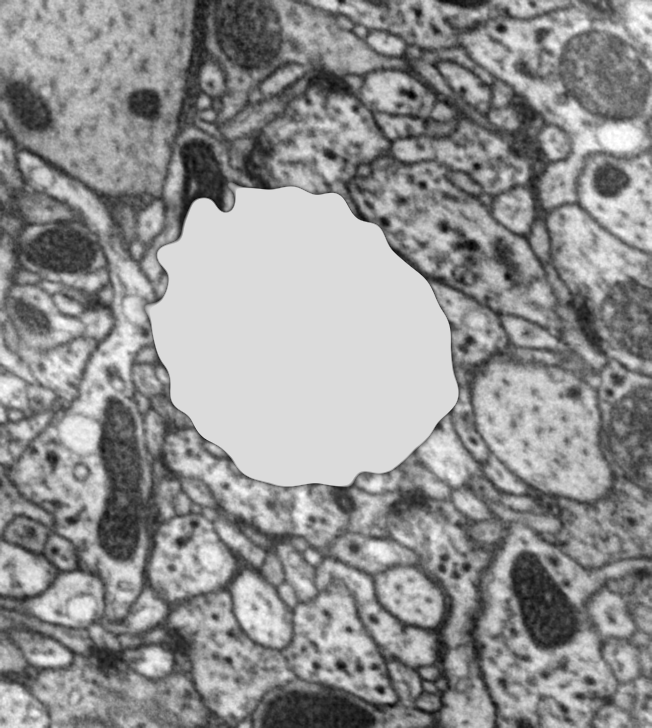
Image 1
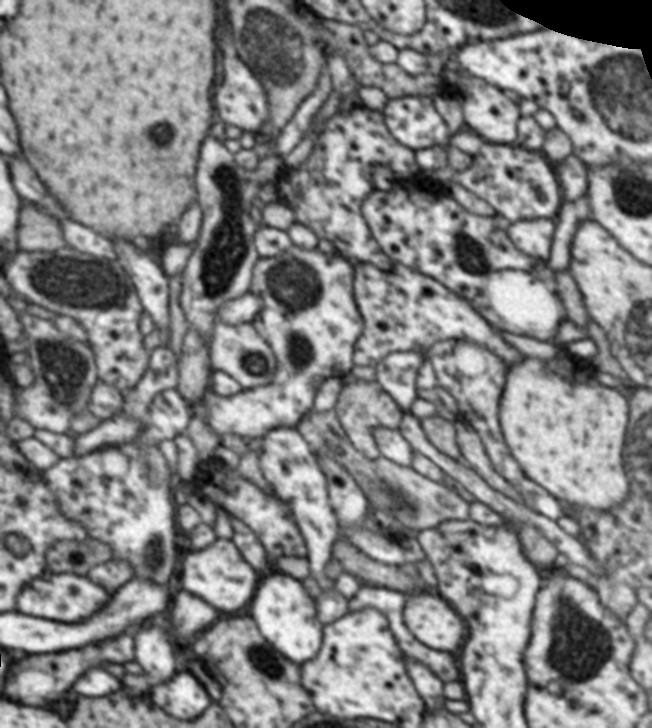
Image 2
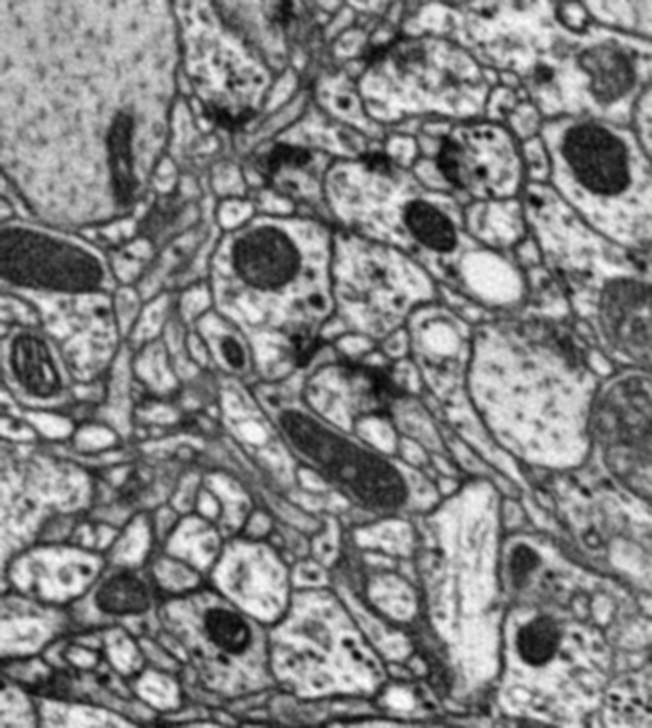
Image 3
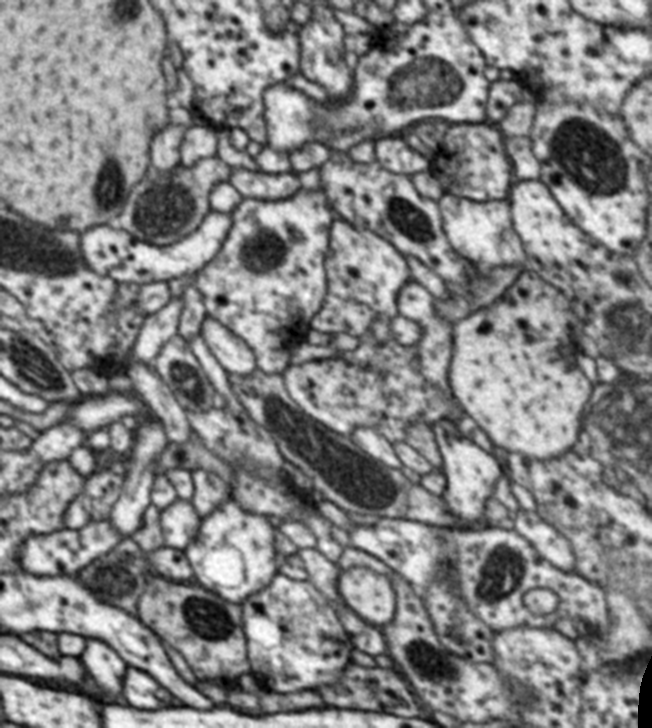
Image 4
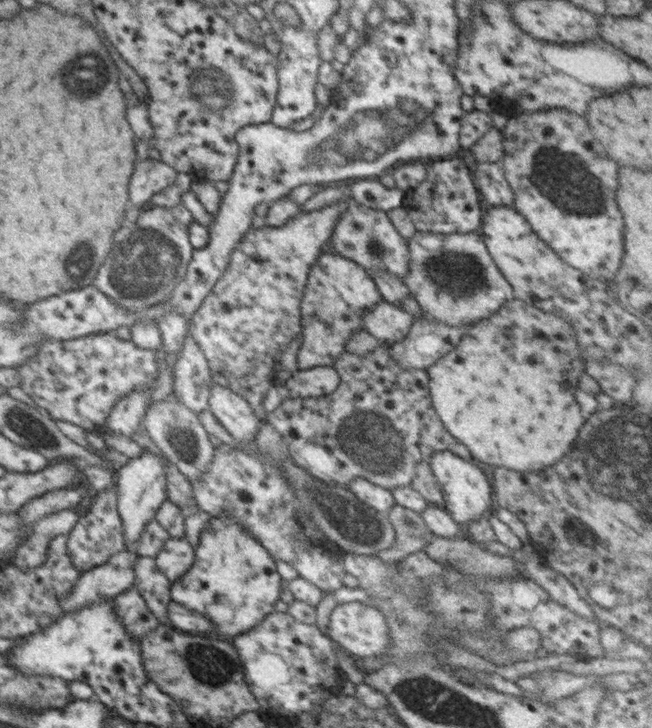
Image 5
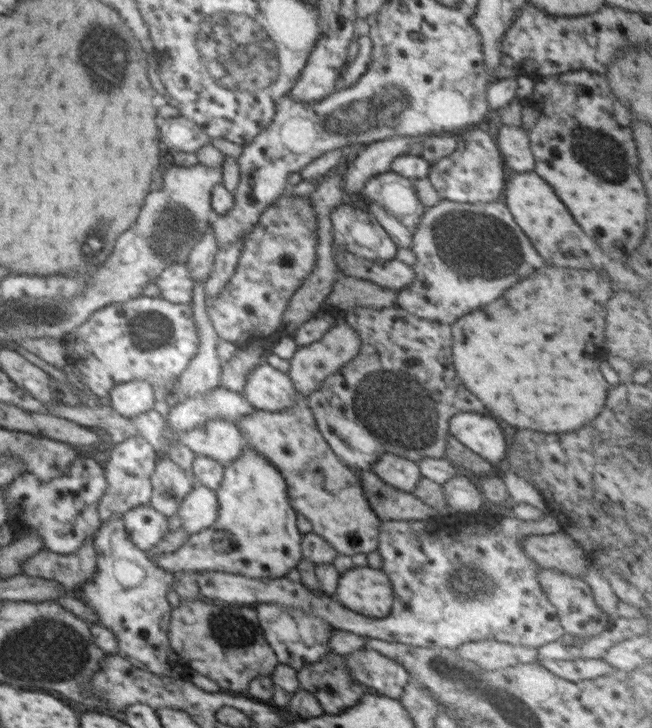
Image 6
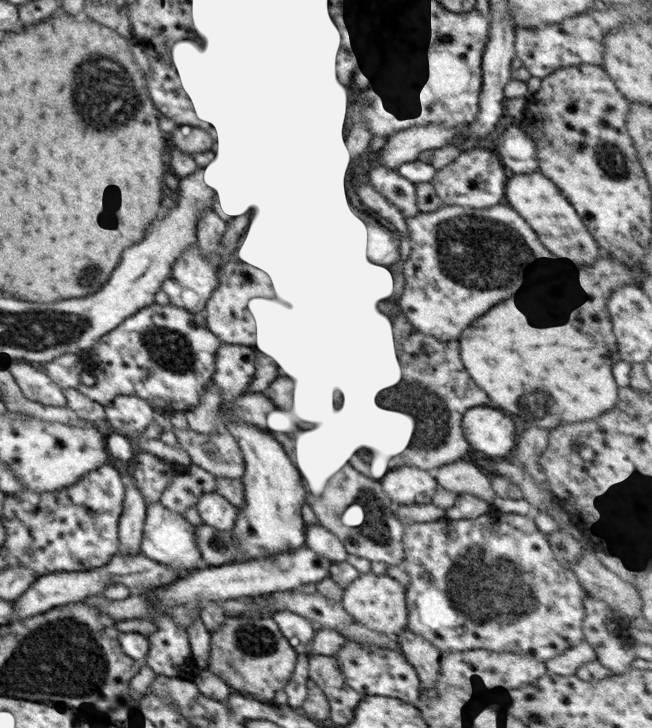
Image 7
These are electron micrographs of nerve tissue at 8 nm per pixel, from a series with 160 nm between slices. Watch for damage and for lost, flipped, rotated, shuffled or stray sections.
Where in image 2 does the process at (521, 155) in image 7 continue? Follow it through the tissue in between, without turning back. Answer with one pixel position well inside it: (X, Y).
(574, 173)

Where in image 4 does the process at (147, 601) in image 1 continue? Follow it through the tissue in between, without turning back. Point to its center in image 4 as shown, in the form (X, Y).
(170, 562)

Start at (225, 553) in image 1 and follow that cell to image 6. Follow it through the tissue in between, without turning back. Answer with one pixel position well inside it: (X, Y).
(200, 509)

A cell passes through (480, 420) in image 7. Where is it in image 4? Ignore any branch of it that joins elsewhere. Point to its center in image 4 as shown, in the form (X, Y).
(472, 474)

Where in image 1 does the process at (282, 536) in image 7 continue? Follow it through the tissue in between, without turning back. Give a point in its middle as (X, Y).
(261, 613)

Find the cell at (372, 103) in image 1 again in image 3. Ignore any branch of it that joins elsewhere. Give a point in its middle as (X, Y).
(453, 85)

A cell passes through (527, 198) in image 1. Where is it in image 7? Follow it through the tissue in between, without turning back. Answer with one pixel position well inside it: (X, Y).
(463, 261)

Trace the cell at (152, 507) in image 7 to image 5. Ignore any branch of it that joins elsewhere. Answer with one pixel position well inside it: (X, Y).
(108, 581)

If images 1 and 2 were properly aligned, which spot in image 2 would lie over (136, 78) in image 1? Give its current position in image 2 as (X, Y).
(164, 104)

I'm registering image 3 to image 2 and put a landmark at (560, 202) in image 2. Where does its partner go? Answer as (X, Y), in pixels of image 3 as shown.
(532, 179)

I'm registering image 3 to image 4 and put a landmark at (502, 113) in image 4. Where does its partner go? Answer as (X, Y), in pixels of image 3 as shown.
(504, 112)

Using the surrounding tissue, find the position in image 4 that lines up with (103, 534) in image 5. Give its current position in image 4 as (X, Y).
(108, 483)

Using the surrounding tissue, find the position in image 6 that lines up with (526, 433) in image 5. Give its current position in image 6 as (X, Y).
(548, 403)

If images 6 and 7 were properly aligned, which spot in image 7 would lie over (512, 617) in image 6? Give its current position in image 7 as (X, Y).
(528, 620)

